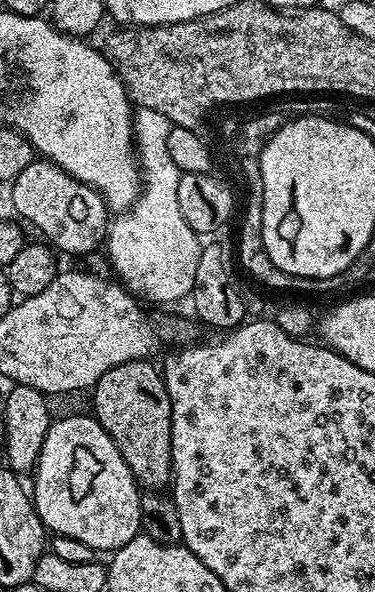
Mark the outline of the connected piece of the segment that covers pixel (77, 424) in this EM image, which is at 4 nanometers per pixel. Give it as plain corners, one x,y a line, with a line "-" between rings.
92,414
87,416
64,416
61,420
53,419
49,426
49,432
45,436
45,441
42,445
41,456
37,460
34,469
34,477
36,481
30,484
30,495
33,504
36,505
36,513
41,522
44,523
45,529
49,533
57,536
65,536
66,538
78,538
78,542
86,542
86,546
90,546
97,553
105,552
111,554
116,549
126,546
126,542
130,542
130,538
141,535
142,529
140,527
140,498
142,495
142,488
133,476
130,466
126,464
122,454
119,453
118,446
115,445
114,440
110,434
106,432

